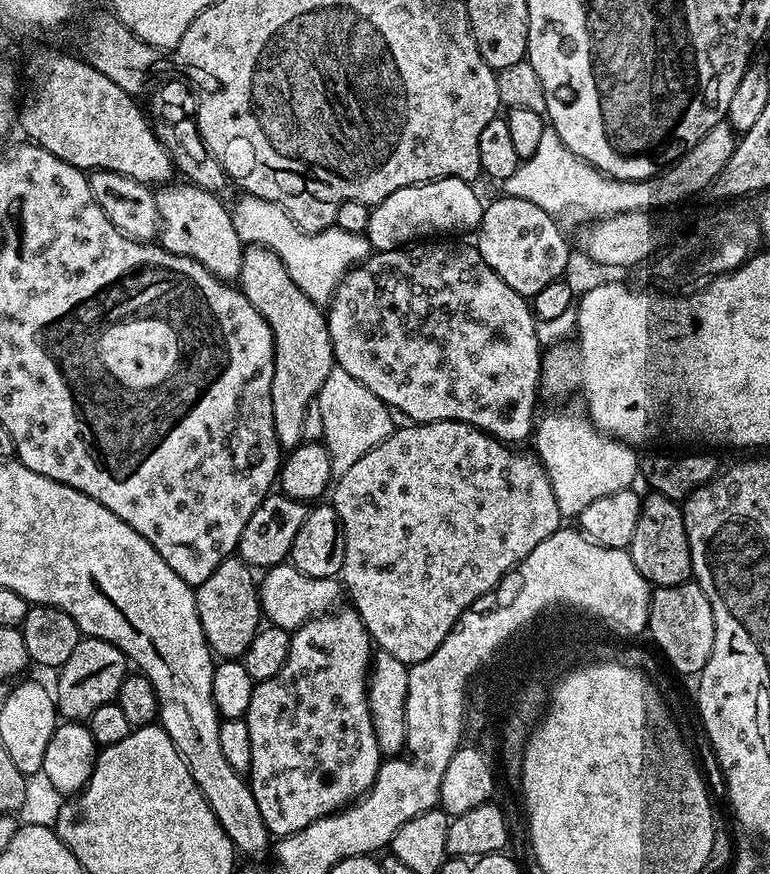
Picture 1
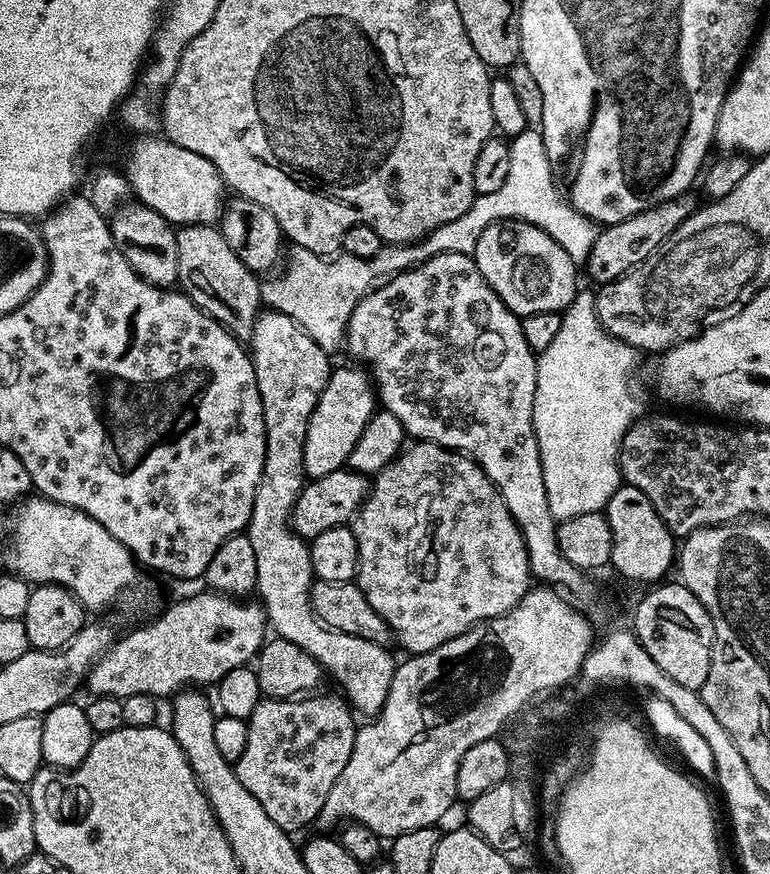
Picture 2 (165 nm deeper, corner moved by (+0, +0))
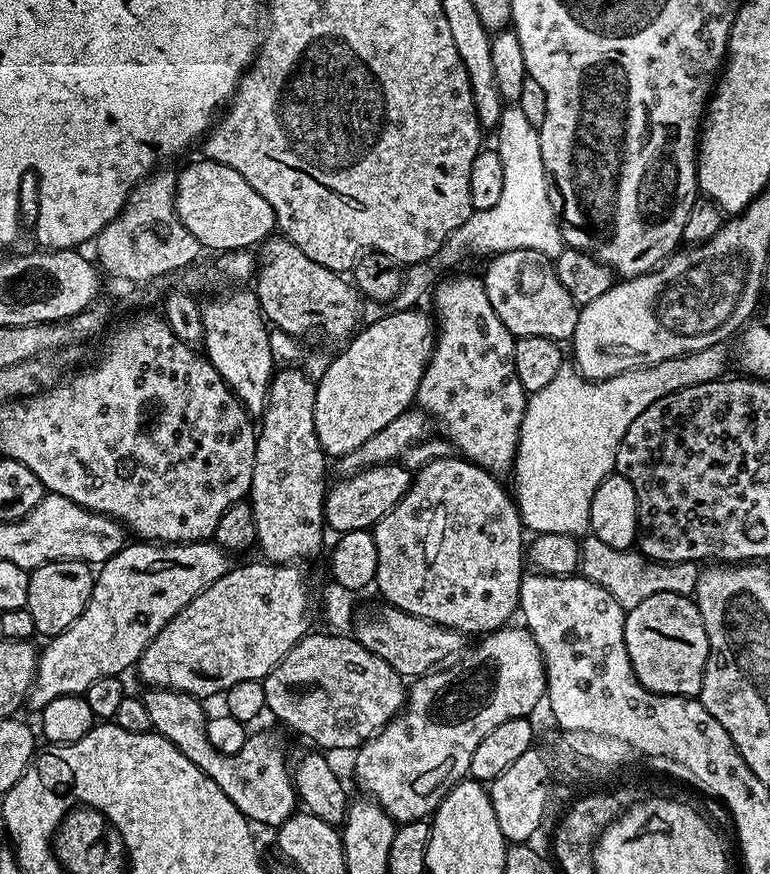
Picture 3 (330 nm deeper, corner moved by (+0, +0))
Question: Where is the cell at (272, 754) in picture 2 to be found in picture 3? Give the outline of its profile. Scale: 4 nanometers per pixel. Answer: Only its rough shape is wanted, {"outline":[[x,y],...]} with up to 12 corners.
{"outline":[[156,690],[153,729],[257,825],[298,799],[284,744],[253,731],[238,754],[210,746],[197,697]]}

